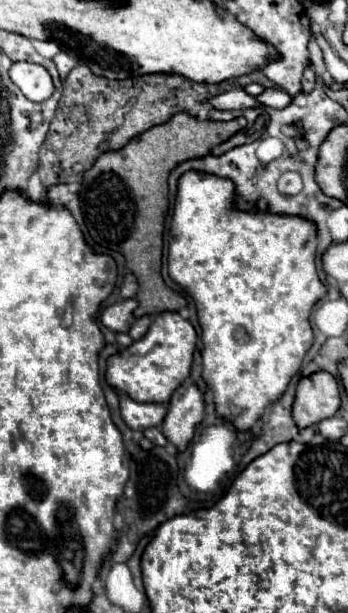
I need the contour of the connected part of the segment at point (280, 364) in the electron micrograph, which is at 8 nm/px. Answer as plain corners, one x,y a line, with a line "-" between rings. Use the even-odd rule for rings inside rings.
187,171
181,179
179,179
179,191
177,191
177,199
175,199
175,209
173,209
173,219
171,219
171,239
169,239
169,275
171,279
181,285
183,291
187,291
197,307
197,315
199,315
199,325
203,331
203,379
207,383
207,387
213,391
213,401
215,401
215,409
217,415
229,423
233,423
235,429
239,431
247,431
251,429
261,415
265,413
265,407
275,403
285,391
287,385
291,381
291,377
299,371
305,353
311,349
313,345
313,331
311,331
311,323
309,323
309,315
313,305
327,295
325,285
319,281
317,271
315,271
315,249
317,249
317,229
311,221
303,219
303,217
285,217
285,215
273,215
269,211
261,213
261,211
237,211
233,209
233,183
229,179
221,179
215,175
203,175
197,171

